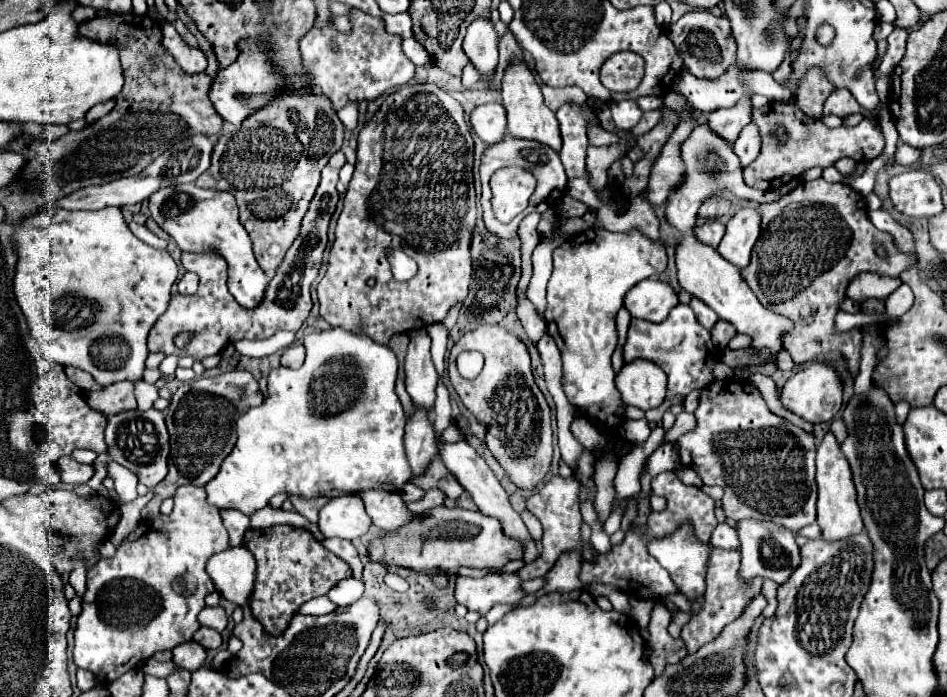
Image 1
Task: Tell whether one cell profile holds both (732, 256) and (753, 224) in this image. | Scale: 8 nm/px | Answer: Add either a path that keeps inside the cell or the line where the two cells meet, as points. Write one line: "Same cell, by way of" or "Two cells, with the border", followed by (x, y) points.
Same cell, by way of (736, 238)

